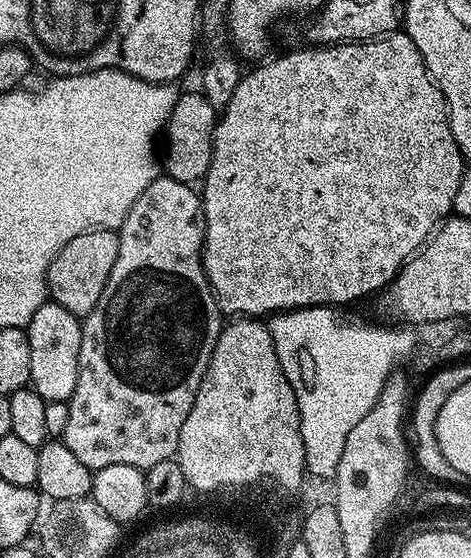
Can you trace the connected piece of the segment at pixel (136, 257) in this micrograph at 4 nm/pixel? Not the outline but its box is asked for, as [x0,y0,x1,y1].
[60,174,224,470]

